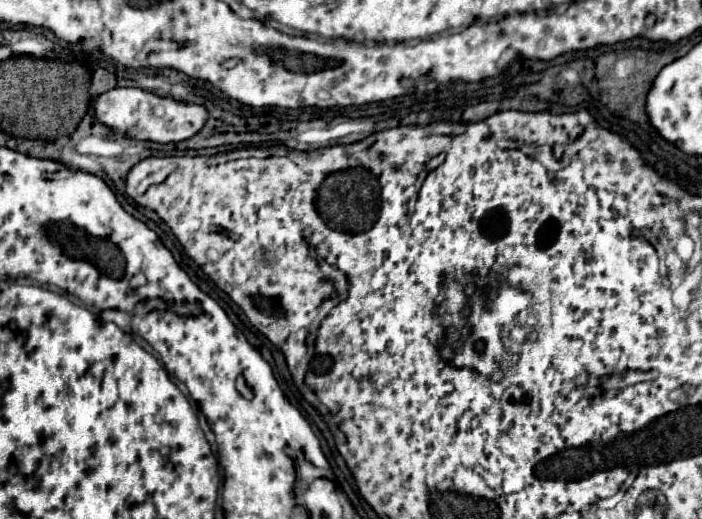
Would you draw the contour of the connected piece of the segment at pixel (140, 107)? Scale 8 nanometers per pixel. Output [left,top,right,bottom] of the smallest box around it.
[93,88,207,144]

